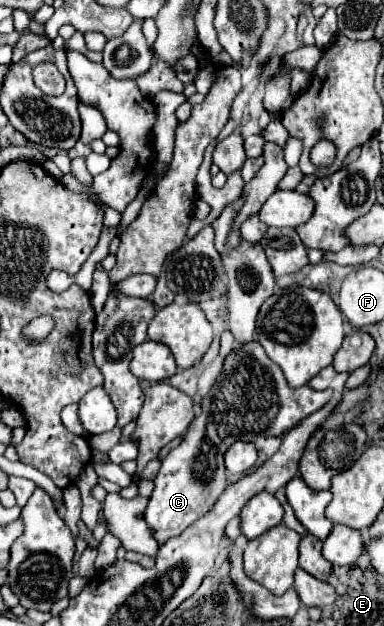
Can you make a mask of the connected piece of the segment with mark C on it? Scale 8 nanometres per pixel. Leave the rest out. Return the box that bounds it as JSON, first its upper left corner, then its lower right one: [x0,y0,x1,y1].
[145,341,333,545]

